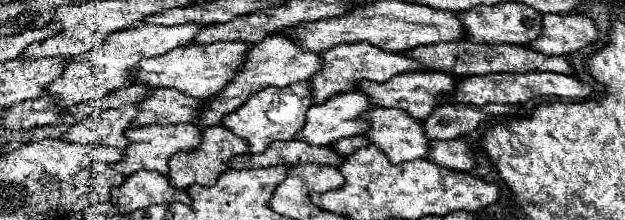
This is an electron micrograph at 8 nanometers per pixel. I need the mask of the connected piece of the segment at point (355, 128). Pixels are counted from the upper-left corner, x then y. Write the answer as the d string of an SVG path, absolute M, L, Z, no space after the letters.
M362 92L336 94L330 100L326 100L324 104L310 106L310 110L306 114L306 126L298 132L298 138L308 144L314 144L314 146L326 146L326 144L330 146L336 140L356 136L356 134L366 134L368 126L372 126L372 124L364 118L364 112L368 112L370 108L374 108L374 104Z

